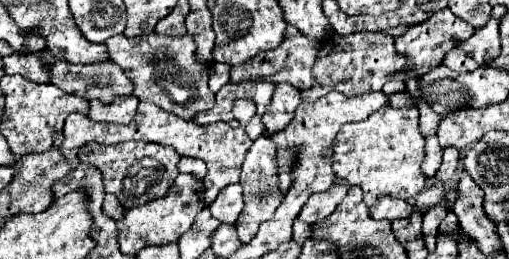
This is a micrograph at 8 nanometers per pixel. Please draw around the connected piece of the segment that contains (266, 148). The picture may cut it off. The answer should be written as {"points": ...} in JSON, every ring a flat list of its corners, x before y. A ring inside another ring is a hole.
{"points":[[261,135,261,137,251,145,251,149,249,149,245,161,243,161,241,181,239,181,239,183,243,185,245,207,243,207,243,211,241,211,241,215,239,215,237,223,235,223,235,229,237,229,237,235,239,235,241,243,249,243,249,241,255,237,259,225,273,217,275,209,281,205,281,201,283,201,283,197,285,197,285,193,281,193,281,189,279,189,275,153,277,153,275,143,273,143,269,137]]}

